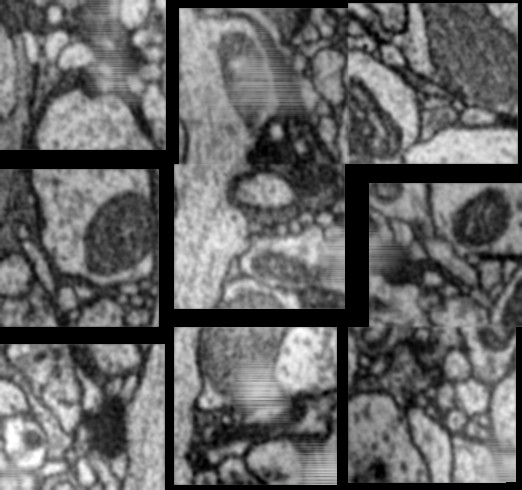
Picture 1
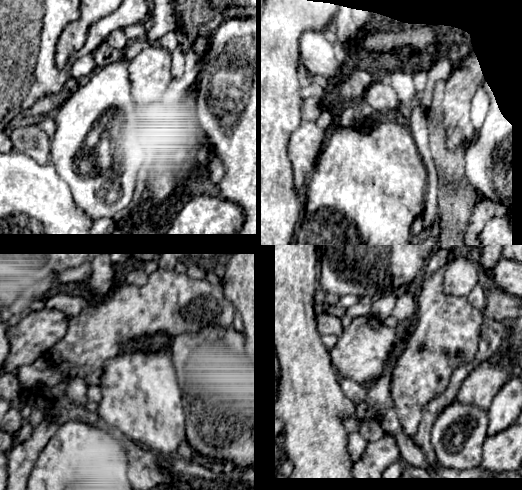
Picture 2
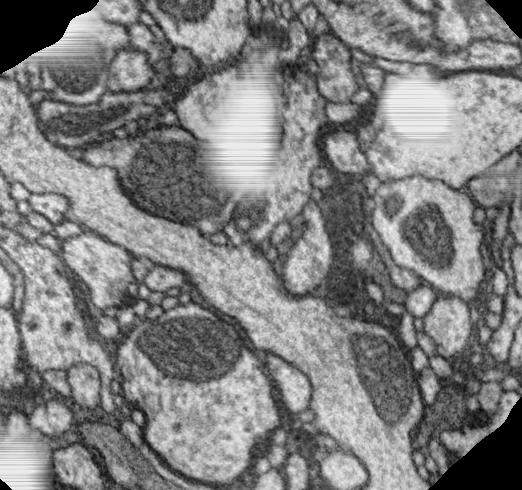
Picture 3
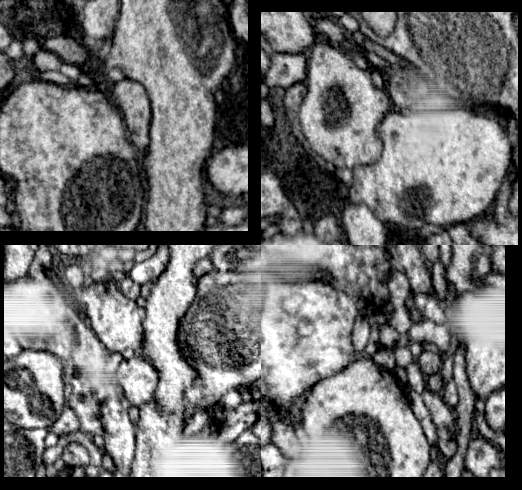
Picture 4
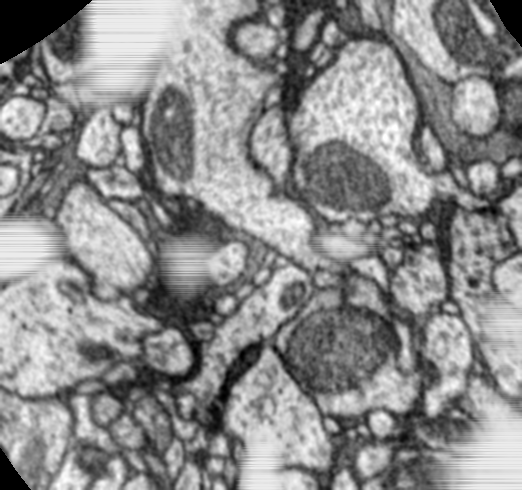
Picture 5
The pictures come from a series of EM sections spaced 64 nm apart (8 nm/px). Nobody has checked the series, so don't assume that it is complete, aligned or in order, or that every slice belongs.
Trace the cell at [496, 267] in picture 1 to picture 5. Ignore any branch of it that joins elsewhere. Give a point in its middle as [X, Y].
[106, 408]

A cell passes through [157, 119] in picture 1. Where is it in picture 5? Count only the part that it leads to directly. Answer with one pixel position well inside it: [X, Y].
[267, 140]

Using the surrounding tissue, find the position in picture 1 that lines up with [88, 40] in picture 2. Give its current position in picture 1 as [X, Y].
[381, 26]

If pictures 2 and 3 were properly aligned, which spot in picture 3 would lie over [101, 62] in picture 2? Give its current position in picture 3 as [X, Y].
[490, 291]

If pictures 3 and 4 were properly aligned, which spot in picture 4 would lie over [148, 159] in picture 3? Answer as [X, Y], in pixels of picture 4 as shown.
[227, 360]

